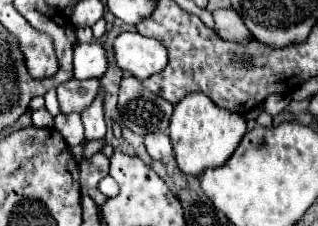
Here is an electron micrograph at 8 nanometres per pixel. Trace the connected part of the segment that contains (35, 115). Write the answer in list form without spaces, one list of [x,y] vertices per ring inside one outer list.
[[[46,108],[32,112],[32,122],[34,122],[38,128],[54,128],[54,118],[50,116],[50,112],[48,112]]]

